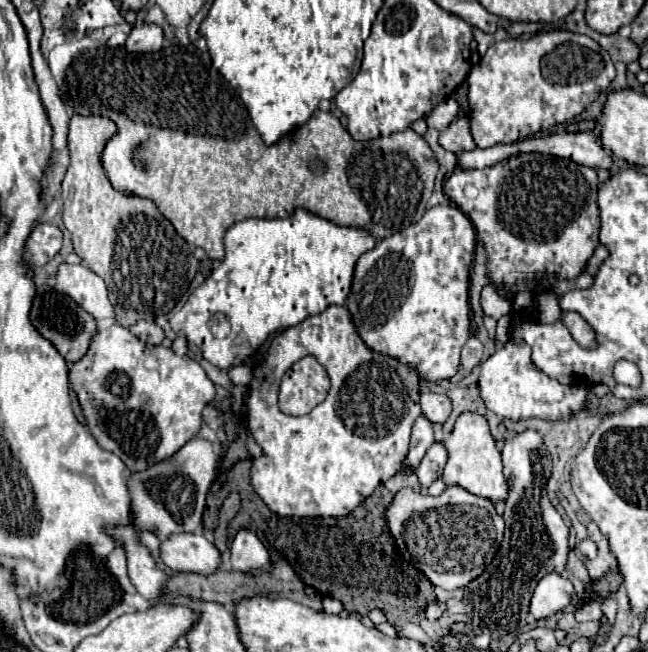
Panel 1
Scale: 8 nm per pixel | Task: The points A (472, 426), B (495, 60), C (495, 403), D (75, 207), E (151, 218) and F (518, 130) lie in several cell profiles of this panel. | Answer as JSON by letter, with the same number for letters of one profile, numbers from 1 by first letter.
{"A":1,"B":2,"C":3,"D":4,"E":4,"F":2}

